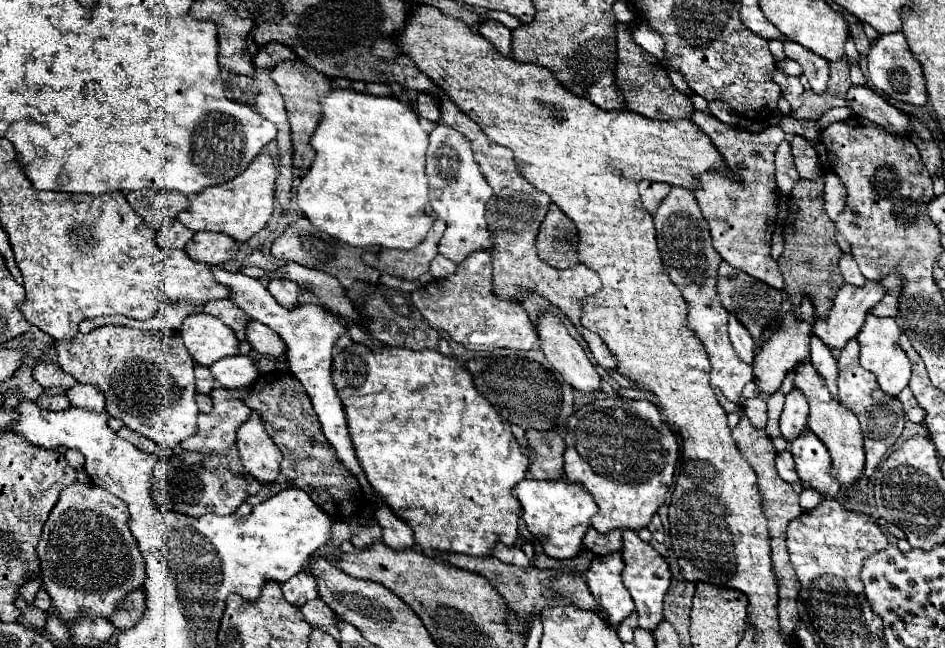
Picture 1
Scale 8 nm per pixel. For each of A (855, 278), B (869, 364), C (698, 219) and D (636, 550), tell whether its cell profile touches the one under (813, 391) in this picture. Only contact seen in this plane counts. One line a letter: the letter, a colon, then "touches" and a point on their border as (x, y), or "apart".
A: apart
B: apart
C: apart
D: apart

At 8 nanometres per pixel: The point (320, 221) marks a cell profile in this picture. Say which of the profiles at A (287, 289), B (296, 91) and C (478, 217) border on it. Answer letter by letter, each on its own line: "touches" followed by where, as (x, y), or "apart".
A: apart
B: touches (317, 126)
C: touches (428, 183)

